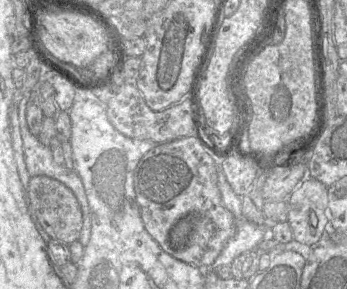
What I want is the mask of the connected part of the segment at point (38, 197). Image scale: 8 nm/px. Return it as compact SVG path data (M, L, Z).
M48 176L30 177L28 200L32 211L50 238L68 245L79 239L83 223L81 207L74 193L65 184Z

